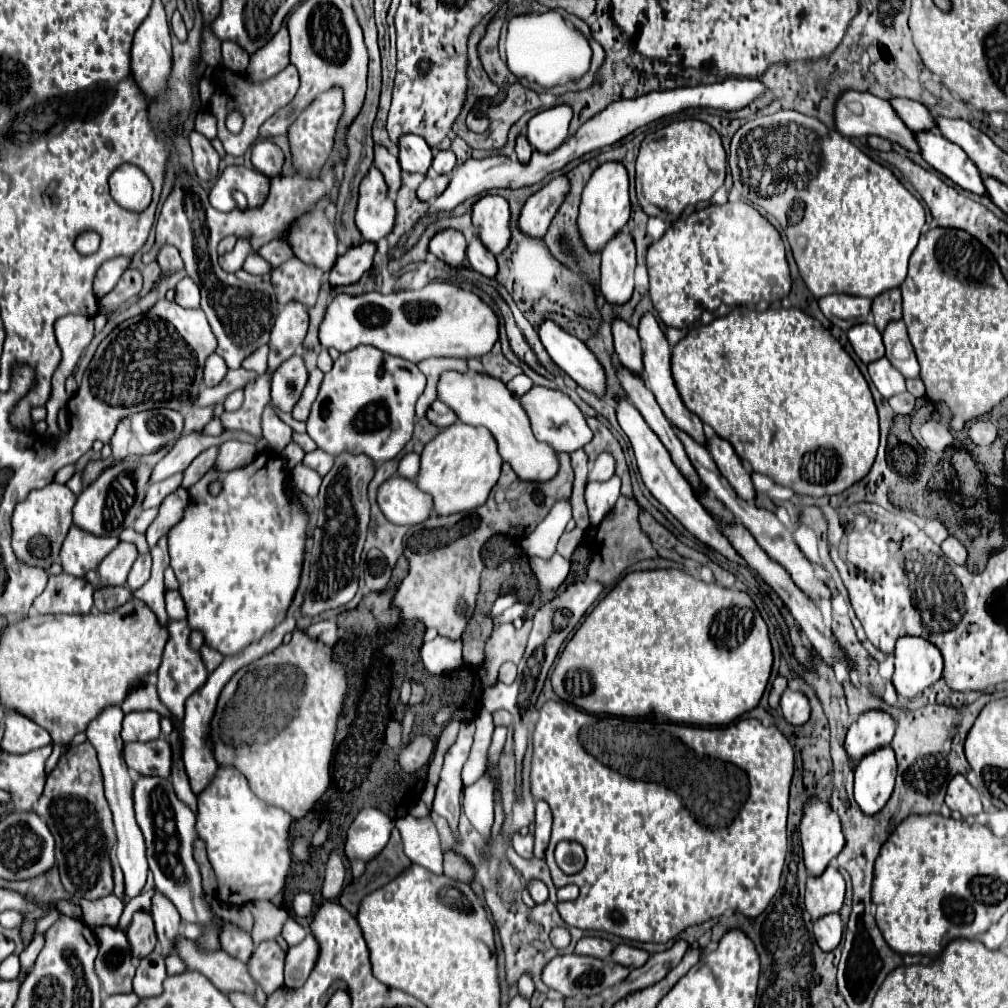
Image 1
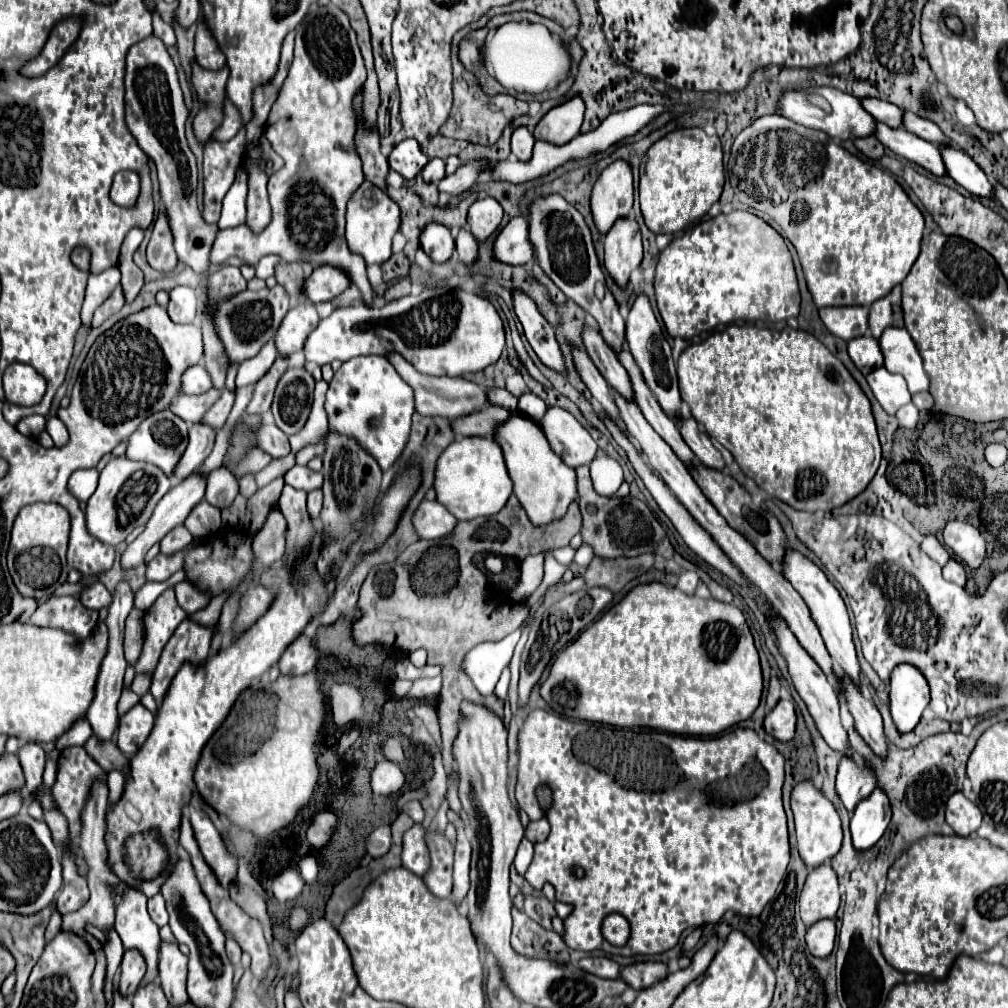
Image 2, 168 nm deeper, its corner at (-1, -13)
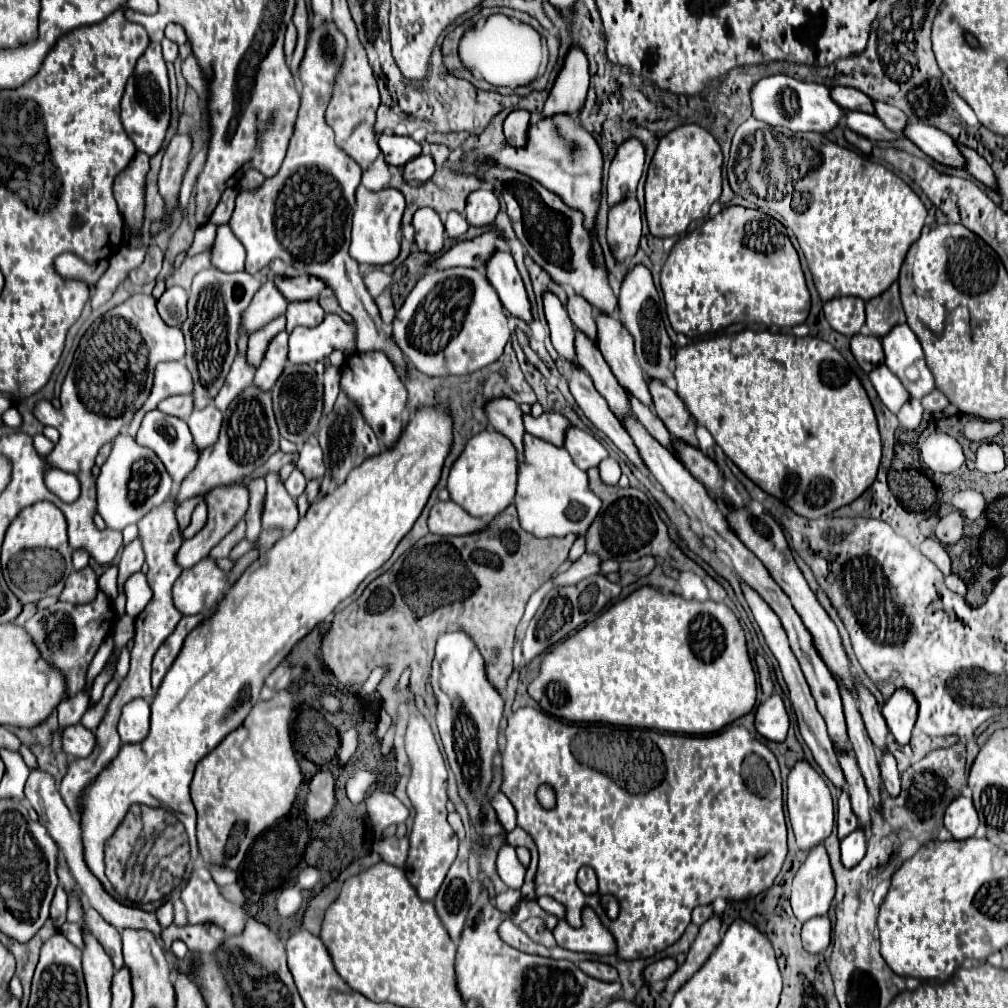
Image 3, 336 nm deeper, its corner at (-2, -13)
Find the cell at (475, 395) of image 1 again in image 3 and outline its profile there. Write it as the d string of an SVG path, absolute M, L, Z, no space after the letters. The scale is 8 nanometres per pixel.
M532 434L524 436L524 454L520 460L516 490L516 508L524 530L536 538L562 538L566 534L582 536L588 532L600 506L602 502L590 490L588 474L574 464L572 456L564 448L556 448Z

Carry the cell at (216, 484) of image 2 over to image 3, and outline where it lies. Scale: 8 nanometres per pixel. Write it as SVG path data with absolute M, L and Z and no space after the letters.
M218 486L214 490L210 490L206 494L206 504L208 504L208 520L204 524L204 528L192 536L190 540L184 540L178 554L176 554L176 562L182 568L192 568L192 564L196 564L198 560L202 560L204 556L210 554L210 550L244 518L246 510L248 510L248 502L250 502L250 490L244 486Z

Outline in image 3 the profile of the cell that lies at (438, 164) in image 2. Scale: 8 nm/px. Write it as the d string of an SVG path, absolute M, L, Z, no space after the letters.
M420 154L416 158L412 158L408 164L404 164L404 180L418 180L418 182L426 182L432 178L434 174L434 160L430 154Z

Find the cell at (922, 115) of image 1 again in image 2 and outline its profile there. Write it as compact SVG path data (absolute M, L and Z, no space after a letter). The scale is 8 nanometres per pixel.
M867 98L867 100L861 100L863 102L863 108L867 108L867 112L877 120L877 122L883 122L891 128L901 128L903 126L903 110L891 102L883 102L883 100L877 100L877 98Z

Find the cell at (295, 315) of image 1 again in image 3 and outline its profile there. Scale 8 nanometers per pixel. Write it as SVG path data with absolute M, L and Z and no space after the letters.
M312 298L312 300L302 300L302 302L290 302L288 310L286 310L286 316L288 316L286 330L292 332L300 324L302 326L320 324L324 320L324 310L318 304L318 300Z

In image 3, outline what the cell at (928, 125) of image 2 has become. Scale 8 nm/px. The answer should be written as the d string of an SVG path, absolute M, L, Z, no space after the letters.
M874 102L874 106L876 106L876 116L894 134L900 134L904 130L904 126L908 124L908 118L904 116L904 112L900 112L900 108L894 108L894 106L886 104L886 102Z

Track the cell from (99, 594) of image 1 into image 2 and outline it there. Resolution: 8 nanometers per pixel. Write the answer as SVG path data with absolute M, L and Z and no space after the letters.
M95 582L93 586L89 586L81 592L81 602L85 608L93 608L93 610L109 608L111 606L111 592L101 582Z

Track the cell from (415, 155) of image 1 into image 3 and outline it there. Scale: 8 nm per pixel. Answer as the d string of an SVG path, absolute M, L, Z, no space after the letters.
M380 134L378 146L384 154L384 160L392 166L404 166L408 160L420 154L420 144L414 142L410 136L396 136L396 134Z

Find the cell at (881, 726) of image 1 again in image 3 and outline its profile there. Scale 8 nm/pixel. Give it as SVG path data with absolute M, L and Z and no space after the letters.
M844 790L838 798L838 812L836 812L836 828L838 828L838 838L846 838L850 832L854 832L858 828L858 822L856 822L856 814L852 812L852 806L850 806L850 796L848 792Z

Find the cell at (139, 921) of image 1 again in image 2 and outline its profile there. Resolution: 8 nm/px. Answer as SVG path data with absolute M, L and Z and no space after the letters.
M135 950L125 952L123 962L121 962L119 992L125 996L135 994L135 990L139 988L139 984L143 980L145 970L147 970L147 964L143 964L143 956L139 956L139 952L135 952Z

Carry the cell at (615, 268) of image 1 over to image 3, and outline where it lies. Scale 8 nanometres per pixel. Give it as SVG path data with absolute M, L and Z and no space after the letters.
M628 196L620 204L614 204L608 212L608 244L616 260L634 256L642 236L640 206L636 196Z

